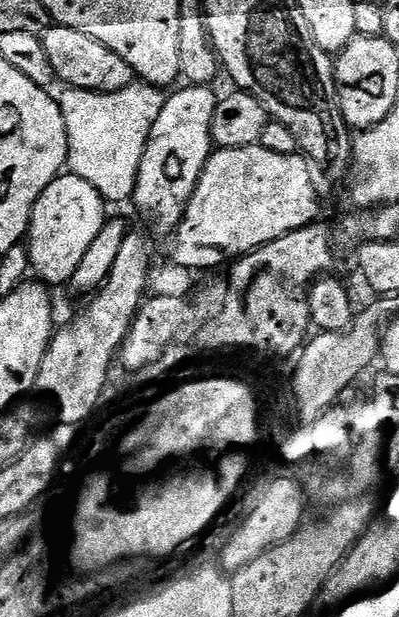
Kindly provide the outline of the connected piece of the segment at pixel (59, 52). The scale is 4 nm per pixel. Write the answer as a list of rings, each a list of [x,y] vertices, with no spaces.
[[[54,24],[42,37],[50,66],[54,68],[57,79],[61,83],[65,82],[65,87],[109,94],[133,85],[134,75],[130,64],[126,64],[126,60],[122,60],[118,52],[110,52],[106,44],[94,40],[94,36],[86,36],[86,32],[78,32],[78,28]]]

